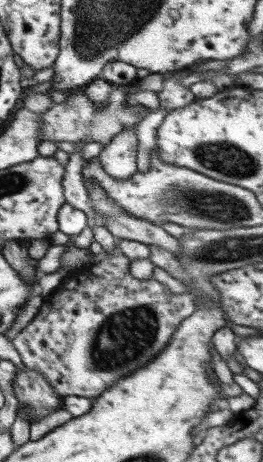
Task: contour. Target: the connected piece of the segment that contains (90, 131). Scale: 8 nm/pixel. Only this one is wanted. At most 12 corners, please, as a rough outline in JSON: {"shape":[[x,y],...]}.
{"shape":[[112,84],[98,108],[66,91],[41,116],[39,141],[106,145],[151,111],[126,107],[132,85]]}

